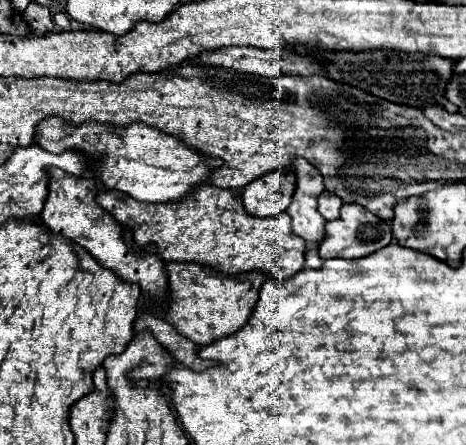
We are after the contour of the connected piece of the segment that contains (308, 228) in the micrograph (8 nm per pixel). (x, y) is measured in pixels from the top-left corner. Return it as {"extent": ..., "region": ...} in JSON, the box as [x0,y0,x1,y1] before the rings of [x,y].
{"extent":[287,159,325,243],"region":[[[295,159],[295,175],[299,179],[293,201],[287,209],[293,223],[291,229],[295,235],[309,243],[321,243],[325,237],[325,219],[317,211],[317,197],[325,191],[323,177],[317,173],[311,163]]]}

